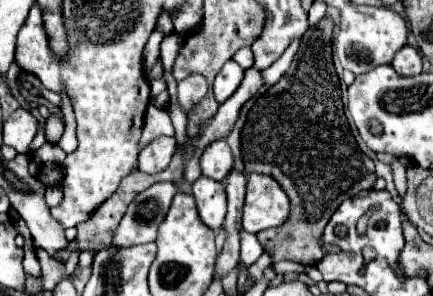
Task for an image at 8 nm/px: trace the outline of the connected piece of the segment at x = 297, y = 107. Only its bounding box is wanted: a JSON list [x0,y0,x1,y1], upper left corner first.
[241,17,377,261]

